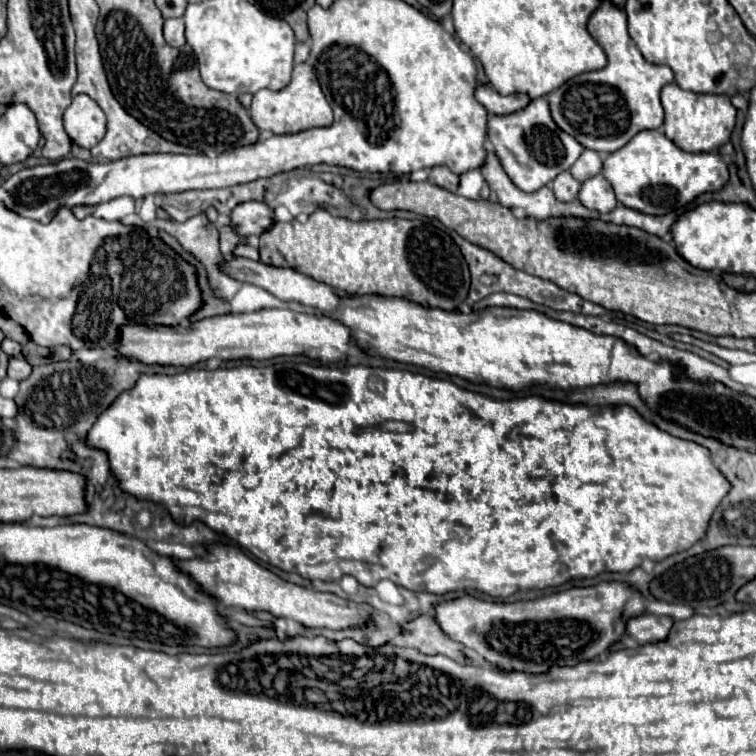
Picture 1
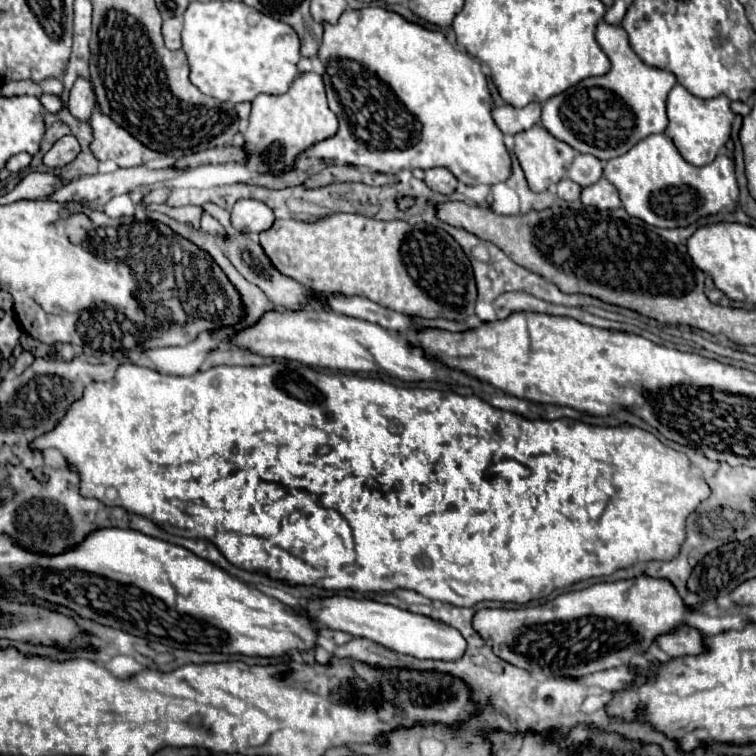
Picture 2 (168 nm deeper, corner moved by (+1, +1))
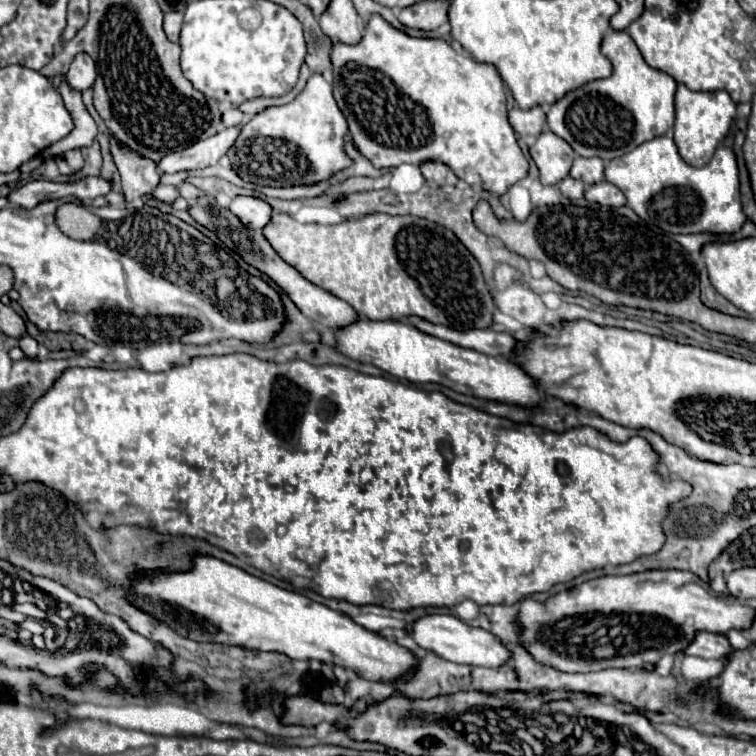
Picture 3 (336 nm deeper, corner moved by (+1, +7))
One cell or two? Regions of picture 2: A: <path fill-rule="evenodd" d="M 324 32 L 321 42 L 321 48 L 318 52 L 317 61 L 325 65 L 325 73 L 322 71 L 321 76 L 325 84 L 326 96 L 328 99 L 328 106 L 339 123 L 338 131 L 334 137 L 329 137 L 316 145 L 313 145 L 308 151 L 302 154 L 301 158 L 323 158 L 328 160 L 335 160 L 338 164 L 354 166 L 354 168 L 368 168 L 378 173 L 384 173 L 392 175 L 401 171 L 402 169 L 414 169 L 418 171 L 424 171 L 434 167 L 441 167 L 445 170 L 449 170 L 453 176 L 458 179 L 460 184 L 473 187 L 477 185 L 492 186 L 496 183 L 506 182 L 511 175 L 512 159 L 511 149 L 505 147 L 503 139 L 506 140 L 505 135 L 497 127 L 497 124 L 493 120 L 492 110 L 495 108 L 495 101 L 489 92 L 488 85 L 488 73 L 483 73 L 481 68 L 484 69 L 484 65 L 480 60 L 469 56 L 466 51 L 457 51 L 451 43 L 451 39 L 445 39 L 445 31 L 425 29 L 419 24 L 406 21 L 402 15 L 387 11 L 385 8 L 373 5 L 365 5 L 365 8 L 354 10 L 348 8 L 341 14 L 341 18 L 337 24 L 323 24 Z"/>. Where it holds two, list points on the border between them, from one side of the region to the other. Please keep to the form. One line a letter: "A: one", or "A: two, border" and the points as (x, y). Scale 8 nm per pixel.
A: one

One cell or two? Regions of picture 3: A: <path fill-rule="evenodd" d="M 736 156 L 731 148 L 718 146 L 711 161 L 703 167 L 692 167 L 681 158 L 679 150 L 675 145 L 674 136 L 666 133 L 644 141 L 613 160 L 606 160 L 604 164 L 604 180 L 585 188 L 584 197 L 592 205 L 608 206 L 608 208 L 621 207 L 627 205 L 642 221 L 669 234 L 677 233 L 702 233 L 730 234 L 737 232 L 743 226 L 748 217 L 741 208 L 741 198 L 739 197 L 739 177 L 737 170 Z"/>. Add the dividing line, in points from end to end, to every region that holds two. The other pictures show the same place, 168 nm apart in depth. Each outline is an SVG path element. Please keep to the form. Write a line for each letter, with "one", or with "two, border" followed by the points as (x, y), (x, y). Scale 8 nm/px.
A: two, border (604, 180), (608, 180), (622, 192), (626, 203)

